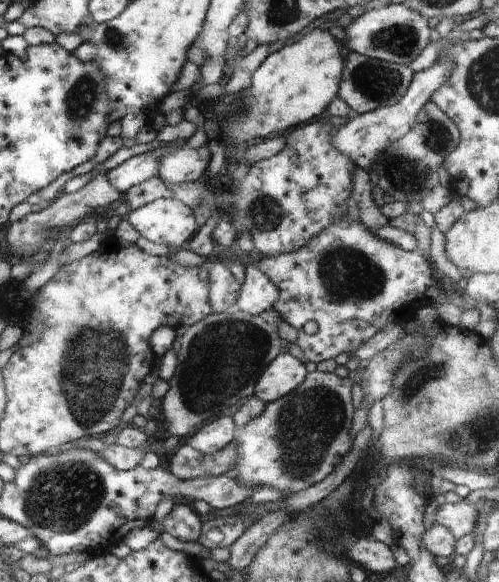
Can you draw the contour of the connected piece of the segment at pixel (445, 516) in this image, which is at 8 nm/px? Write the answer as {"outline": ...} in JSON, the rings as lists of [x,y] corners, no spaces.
{"outline":[[[441,501],[435,512],[434,523],[449,528],[452,530],[454,538],[459,539],[465,534],[475,531],[479,506],[465,502],[447,504]]]}

